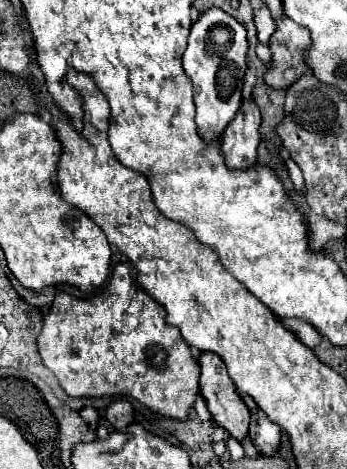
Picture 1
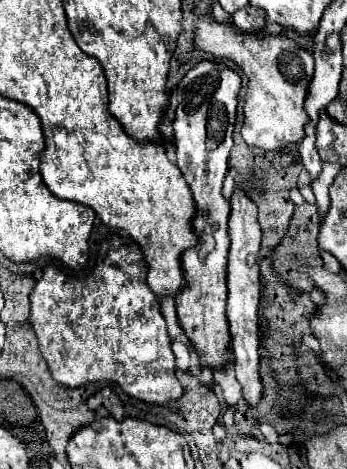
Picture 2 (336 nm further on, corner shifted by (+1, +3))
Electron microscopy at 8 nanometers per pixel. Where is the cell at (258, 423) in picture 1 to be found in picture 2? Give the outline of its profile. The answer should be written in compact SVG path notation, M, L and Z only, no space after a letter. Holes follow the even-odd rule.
M236 186L230 196L230 222L228 222L228 234L230 234L230 256L228 256L228 306L226 316L230 324L232 334L232 352L236 356L234 372L236 380L242 386L242 396L250 408L256 408L262 402L262 378L258 372L260 366L260 316L258 316L258 304L260 304L260 224L258 224L258 208L256 204L246 196L242 186Z

